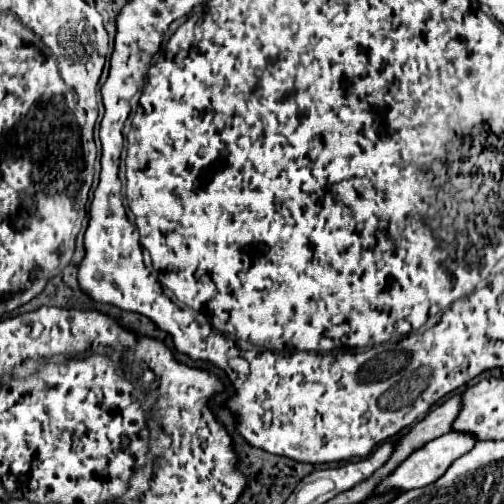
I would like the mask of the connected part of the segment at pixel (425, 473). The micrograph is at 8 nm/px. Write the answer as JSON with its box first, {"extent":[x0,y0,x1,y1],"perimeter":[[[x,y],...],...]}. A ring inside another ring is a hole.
{"extent":[372,433,476,495],"perimeter":[[[446,433],[444,437],[438,437],[436,441],[430,441],[428,445],[424,445],[424,449],[418,449],[416,453],[412,453],[412,457],[408,457],[408,461],[404,461],[404,465],[398,465],[396,473],[392,473],[392,477],[386,477],[382,481],[380,487],[374,489],[372,495],[384,495],[384,493],[404,493],[416,487],[426,487],[430,483],[434,483],[436,479],[440,479],[440,475],[464,453],[468,453],[472,447],[476,445],[476,439],[470,433]]]}

